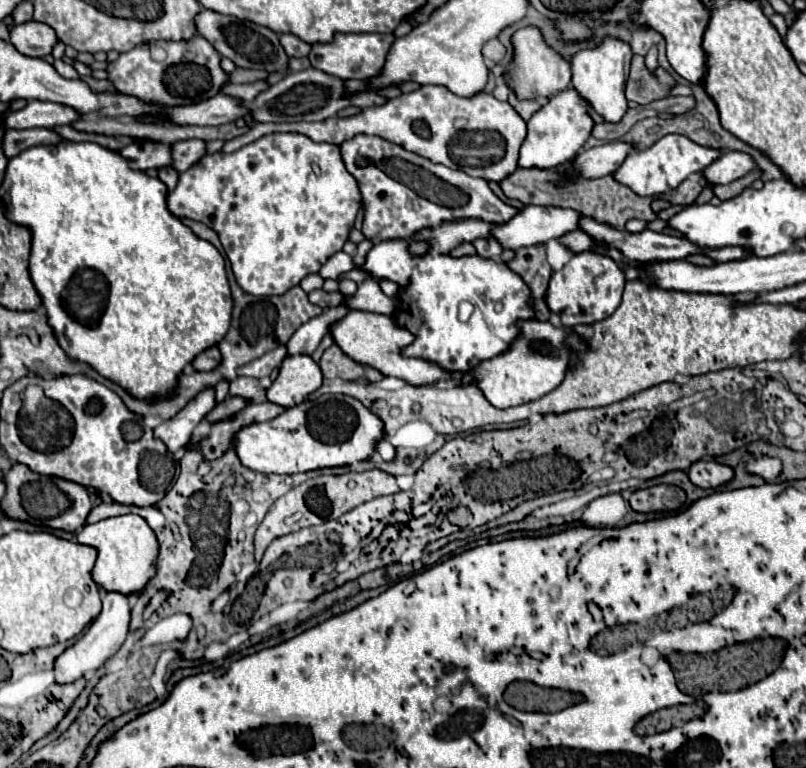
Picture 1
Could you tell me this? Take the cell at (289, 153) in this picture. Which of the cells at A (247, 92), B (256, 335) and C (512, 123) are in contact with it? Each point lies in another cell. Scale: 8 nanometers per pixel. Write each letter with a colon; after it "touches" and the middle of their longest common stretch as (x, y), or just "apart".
A: apart
B: touches (261, 296)
C: touches (282, 132)

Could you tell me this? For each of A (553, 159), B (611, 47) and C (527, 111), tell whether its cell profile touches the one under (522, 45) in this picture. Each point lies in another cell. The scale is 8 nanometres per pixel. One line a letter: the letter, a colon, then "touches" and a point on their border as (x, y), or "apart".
A: touches (555, 93)
B: touches (570, 73)
C: touches (528, 98)

